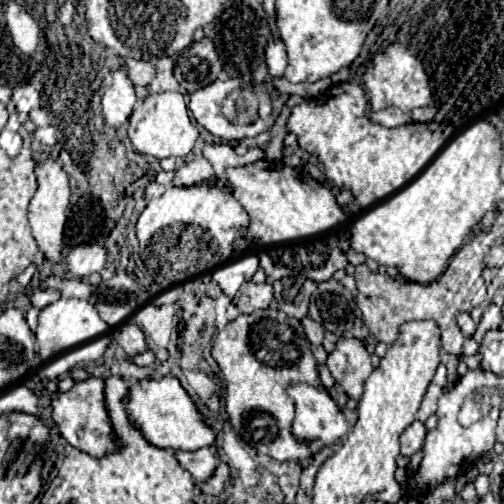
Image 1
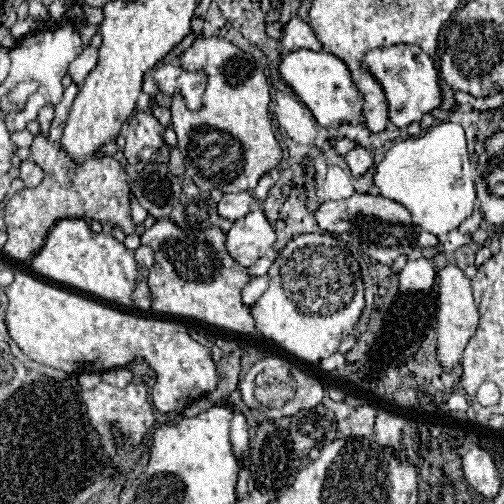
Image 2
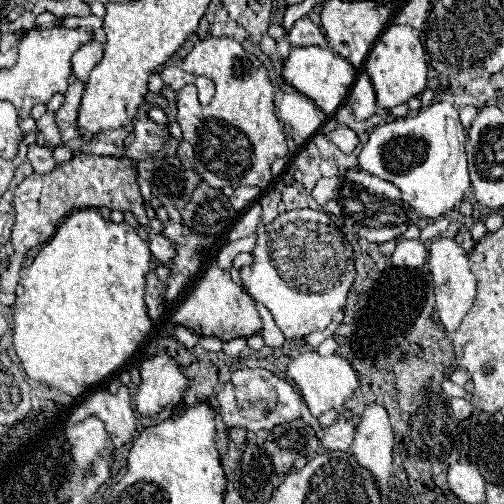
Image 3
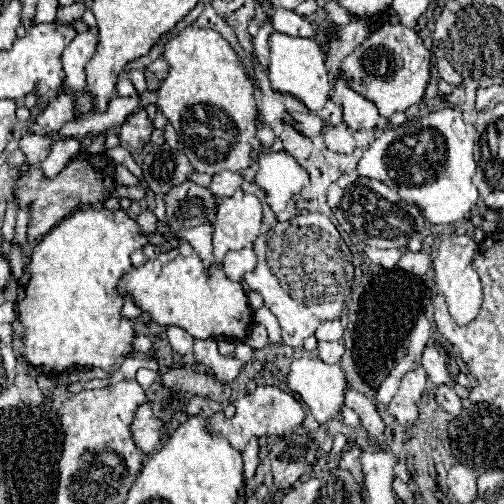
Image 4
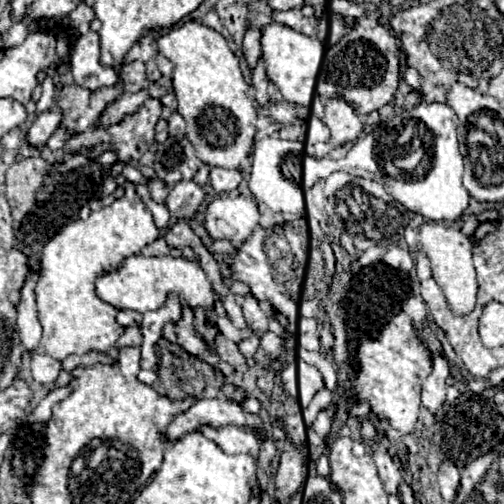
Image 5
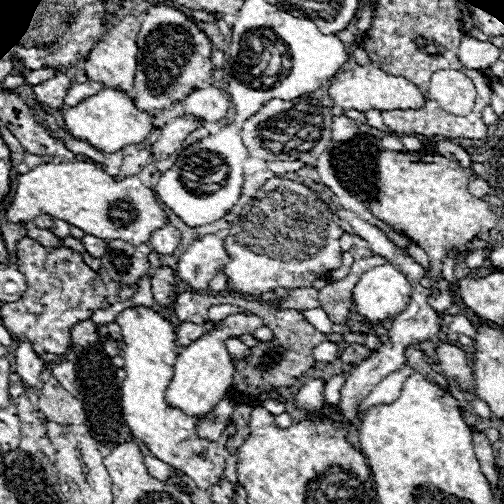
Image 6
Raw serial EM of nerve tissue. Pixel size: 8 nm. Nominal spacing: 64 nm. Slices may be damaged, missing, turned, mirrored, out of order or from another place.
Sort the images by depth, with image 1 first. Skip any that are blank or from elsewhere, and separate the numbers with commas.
1, 2, 3, 4, 5, 6

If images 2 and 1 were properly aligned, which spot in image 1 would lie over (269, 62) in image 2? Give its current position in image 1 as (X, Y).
(232, 440)

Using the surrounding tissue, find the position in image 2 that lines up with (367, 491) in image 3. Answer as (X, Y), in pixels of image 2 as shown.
(380, 479)

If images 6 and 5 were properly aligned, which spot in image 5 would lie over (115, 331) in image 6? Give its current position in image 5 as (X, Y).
(115, 186)

